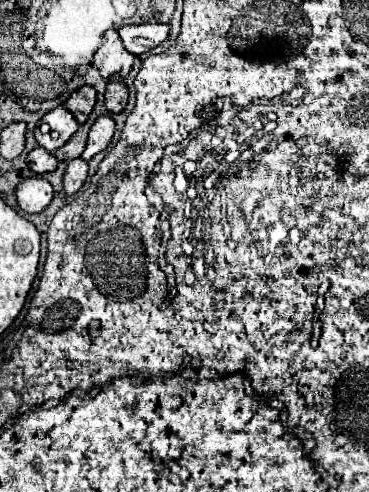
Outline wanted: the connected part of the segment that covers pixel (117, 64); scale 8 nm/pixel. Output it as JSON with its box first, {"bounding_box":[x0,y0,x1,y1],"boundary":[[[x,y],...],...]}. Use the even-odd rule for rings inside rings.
{"bounding_box":[94,30,134,78],"boundary":[[[108,30],[104,34],[104,42],[94,56],[94,64],[100,70],[102,78],[110,78],[112,74],[120,74],[122,78],[128,76],[134,64],[134,56],[124,48],[116,30]]]}

